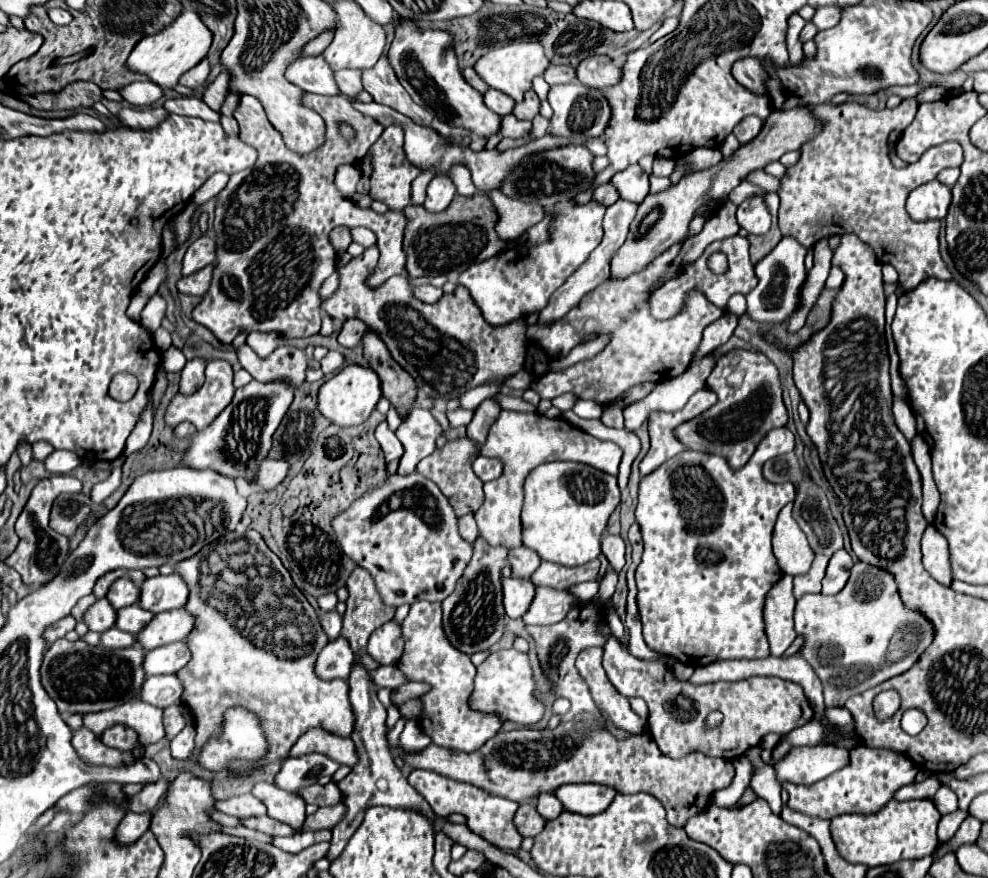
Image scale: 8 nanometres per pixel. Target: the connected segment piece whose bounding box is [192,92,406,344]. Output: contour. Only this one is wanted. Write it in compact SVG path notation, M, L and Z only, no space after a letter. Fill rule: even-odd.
M306 92L302 102L326 120L324 144L308 154L296 154L284 146L282 134L270 124L258 98L244 94L234 110L234 118L240 124L238 136L256 148L258 160L252 168L232 174L226 188L216 196L212 224L216 234L216 266L208 292L192 310L192 320L210 328L214 336L226 344L230 344L238 332L260 330L278 332L284 338L304 338L320 330L318 288L336 270L336 254L328 242L328 232L336 226L364 226L376 234L380 262L366 280L368 286L377 288L394 276L390 268L400 270L396 274L404 272L404 212L378 214L370 208L358 208L352 200L342 198L334 186L336 166L360 162L384 126L358 114L342 94L320 96ZM338 122L348 122L356 130L356 140L342 140L338 136ZM250 288L254 296L252 312L258 320L250 316Z

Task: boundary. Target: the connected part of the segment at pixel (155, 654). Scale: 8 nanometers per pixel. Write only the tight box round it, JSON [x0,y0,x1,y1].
[142,642,190,676]

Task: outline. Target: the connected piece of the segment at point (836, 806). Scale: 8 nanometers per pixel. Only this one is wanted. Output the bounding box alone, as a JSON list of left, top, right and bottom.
[784,744,918,820]

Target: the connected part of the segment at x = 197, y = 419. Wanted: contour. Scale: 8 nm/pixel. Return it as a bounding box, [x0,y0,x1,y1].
[164,360,234,430]

